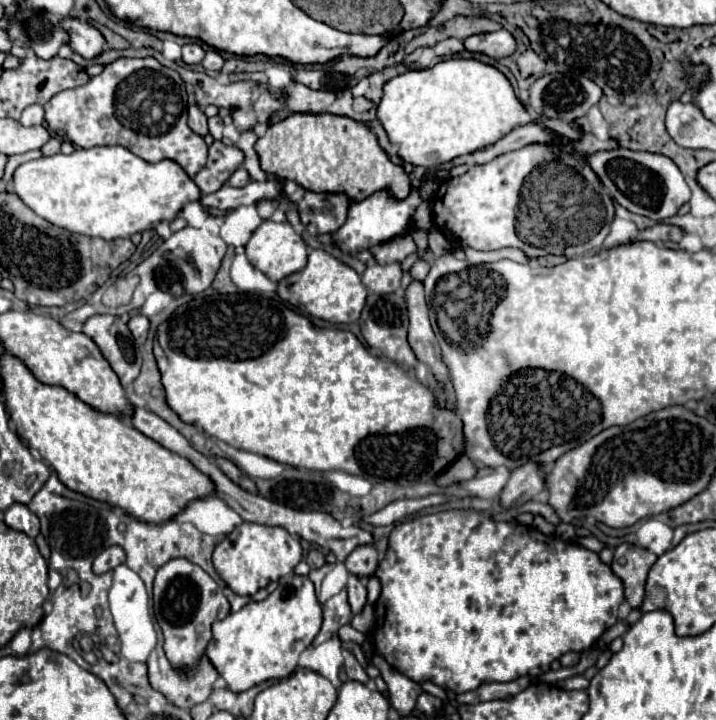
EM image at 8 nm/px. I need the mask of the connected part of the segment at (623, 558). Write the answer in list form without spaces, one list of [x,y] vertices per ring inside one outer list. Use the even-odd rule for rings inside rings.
[[[633,544],[617,546],[611,570],[623,580],[625,600],[631,604],[631,608],[639,608],[643,604],[647,572],[655,564],[655,560],[657,556],[641,546]]]

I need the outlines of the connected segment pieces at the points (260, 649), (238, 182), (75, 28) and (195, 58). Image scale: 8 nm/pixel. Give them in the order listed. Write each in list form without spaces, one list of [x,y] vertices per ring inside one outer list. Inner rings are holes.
[[[293,574],[281,582],[265,600],[249,602],[239,612],[213,624],[213,640],[207,656],[233,692],[249,690],[265,680],[287,678],[295,668],[301,650],[305,650],[321,628],[321,604],[309,576]]]
[[[241,166],[241,168],[237,168],[233,174],[231,174],[231,178],[227,180],[227,184],[229,186],[237,186],[237,188],[241,188],[241,186],[245,186],[249,182],[249,172]]]
[[[63,18],[59,24],[67,32],[69,46],[73,48],[73,52],[81,54],[83,58],[95,58],[103,52],[105,38],[91,24],[81,22],[77,18]]]
[[[185,44],[183,46],[183,62],[185,64],[199,64],[205,56],[205,50],[199,44]]]

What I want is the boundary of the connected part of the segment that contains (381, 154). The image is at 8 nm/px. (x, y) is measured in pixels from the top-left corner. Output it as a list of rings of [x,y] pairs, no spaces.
[[[295,112],[271,124],[267,134],[255,142],[255,150],[267,174],[299,182],[313,192],[345,192],[353,200],[363,200],[379,188],[387,188],[395,198],[405,198],[411,188],[409,176],[389,160],[371,128],[347,116]]]

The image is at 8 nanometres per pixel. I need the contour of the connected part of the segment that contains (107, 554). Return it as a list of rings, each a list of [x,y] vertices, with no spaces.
[[[111,546],[111,548],[105,548],[105,550],[95,558],[93,568],[95,568],[95,572],[103,574],[103,572],[109,572],[109,570],[113,570],[115,566],[119,566],[119,564],[123,564],[123,562],[125,562],[125,552],[123,552],[123,548]]]

